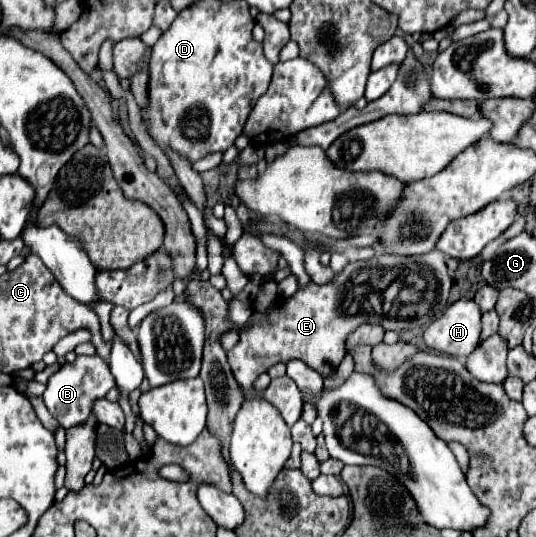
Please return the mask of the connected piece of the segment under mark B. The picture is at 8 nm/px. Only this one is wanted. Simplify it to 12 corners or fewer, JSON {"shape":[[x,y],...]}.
{"shape":[[77,356],[43,398],[63,428],[83,424],[113,386],[99,356]]}

